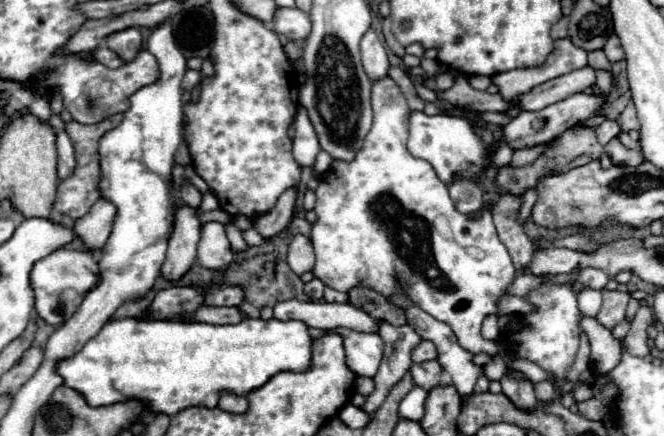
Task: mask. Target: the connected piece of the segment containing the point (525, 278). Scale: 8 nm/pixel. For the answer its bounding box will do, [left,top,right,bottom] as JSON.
[510,274,544,296]

